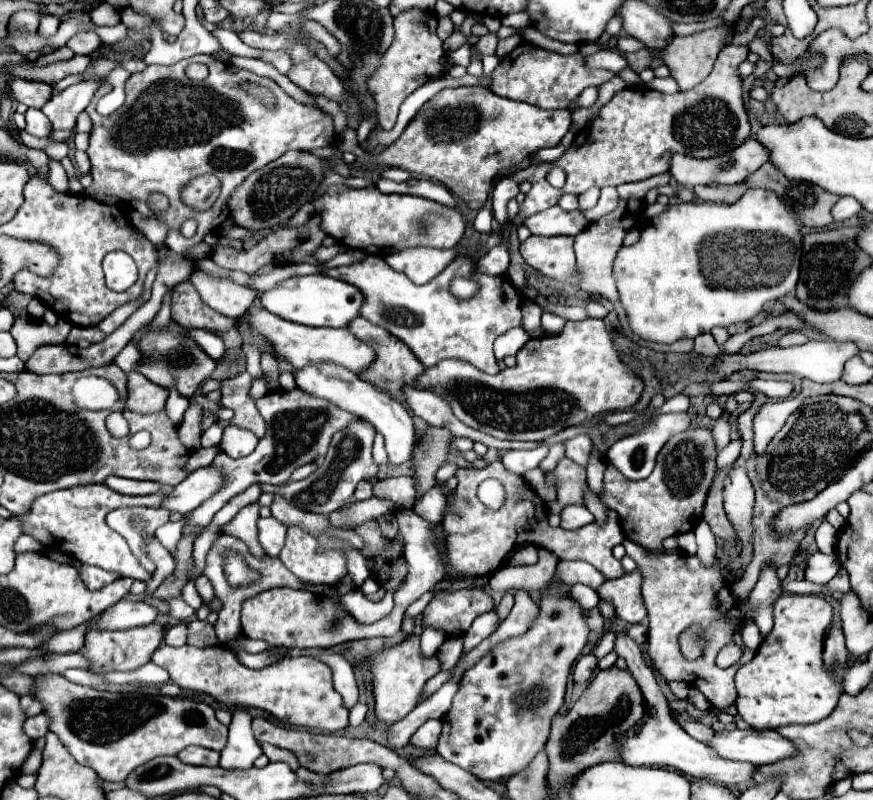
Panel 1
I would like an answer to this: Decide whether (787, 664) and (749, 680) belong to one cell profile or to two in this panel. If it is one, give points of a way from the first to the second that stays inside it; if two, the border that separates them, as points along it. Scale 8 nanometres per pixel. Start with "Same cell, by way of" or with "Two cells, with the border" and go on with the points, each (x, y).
Same cell, by way of (760, 682)

